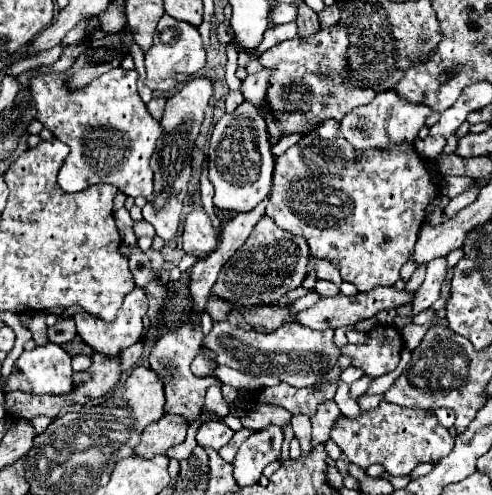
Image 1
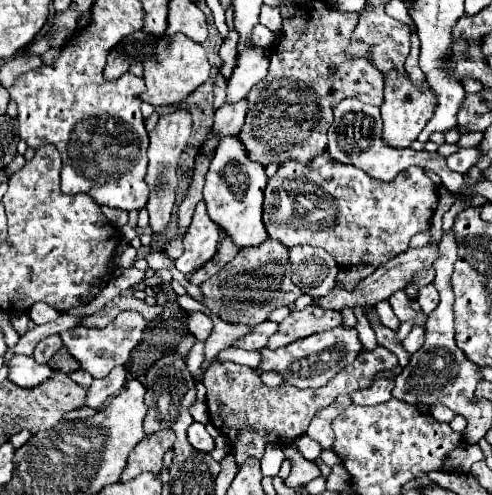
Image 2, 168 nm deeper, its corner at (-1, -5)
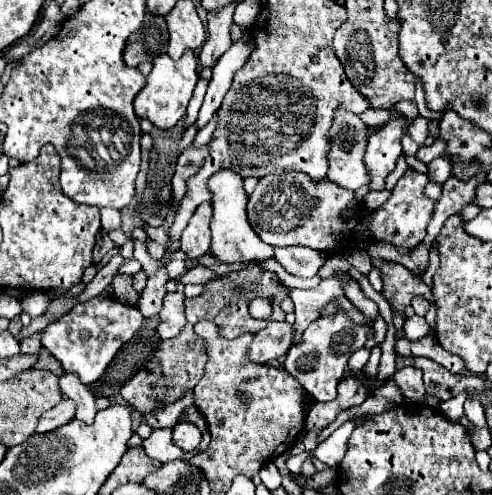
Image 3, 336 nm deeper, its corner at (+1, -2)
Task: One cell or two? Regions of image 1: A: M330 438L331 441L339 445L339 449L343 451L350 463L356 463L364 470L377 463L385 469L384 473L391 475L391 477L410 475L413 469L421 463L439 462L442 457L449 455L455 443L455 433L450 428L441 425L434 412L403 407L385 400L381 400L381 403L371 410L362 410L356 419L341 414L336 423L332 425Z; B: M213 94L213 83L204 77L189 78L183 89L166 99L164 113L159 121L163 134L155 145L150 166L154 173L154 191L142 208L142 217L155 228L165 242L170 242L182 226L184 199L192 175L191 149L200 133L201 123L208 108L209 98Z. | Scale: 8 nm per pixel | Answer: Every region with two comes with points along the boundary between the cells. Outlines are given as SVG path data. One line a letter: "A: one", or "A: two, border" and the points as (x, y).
A: one
B: one

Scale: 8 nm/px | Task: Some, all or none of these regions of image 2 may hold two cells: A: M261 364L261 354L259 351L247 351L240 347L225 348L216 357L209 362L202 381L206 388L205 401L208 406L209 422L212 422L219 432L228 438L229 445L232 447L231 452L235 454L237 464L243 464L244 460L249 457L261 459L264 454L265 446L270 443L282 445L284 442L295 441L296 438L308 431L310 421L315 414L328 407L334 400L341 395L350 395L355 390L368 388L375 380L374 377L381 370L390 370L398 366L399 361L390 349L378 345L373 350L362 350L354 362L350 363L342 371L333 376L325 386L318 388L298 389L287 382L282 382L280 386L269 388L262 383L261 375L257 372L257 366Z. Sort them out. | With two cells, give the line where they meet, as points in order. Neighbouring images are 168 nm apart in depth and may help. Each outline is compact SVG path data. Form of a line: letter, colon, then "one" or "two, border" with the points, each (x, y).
A: two, border (209, 365), (230, 360), (256, 369)

